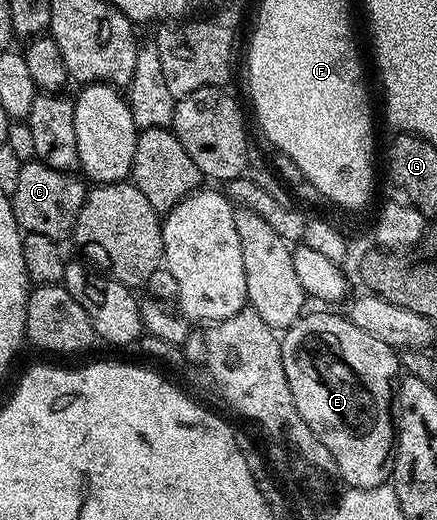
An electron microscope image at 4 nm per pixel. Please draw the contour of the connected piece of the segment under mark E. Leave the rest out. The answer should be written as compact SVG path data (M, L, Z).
M315 311L312 315L304 313L300 315L295 324L282 332L279 348L285 365L285 381L289 381L289 393L293 393L293 405L297 409L297 413L301 413L301 421L305 421L305 425L309 425L309 429L313 429L313 433L321 441L321 445L325 445L325 449L329 449L329 453L333 453L337 475L347 482L348 488L373 489L384 486L391 473L392 464L389 460L392 458L393 448L397 442L397 427L393 422L393 384L400 374L401 364L396 348L385 345L385 341L377 341L377 337L365 333L365 329L357 329L357 325L353 325L350 319L342 314L339 315L330 315L327 311Z

